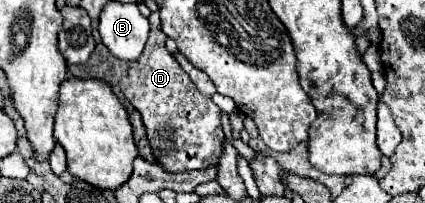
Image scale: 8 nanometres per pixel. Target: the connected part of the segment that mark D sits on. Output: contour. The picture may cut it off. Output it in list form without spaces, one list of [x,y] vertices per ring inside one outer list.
[[[150,30],[140,60],[124,62],[116,60],[96,36],[96,48],[90,60],[80,66],[70,66],[68,70],[76,78],[98,78],[124,92],[130,104],[140,112],[154,156],[164,170],[184,172],[214,166],[226,142],[220,124],[220,108],[196,90],[178,60],[164,48],[164,40],[166,34],[162,30]]]

